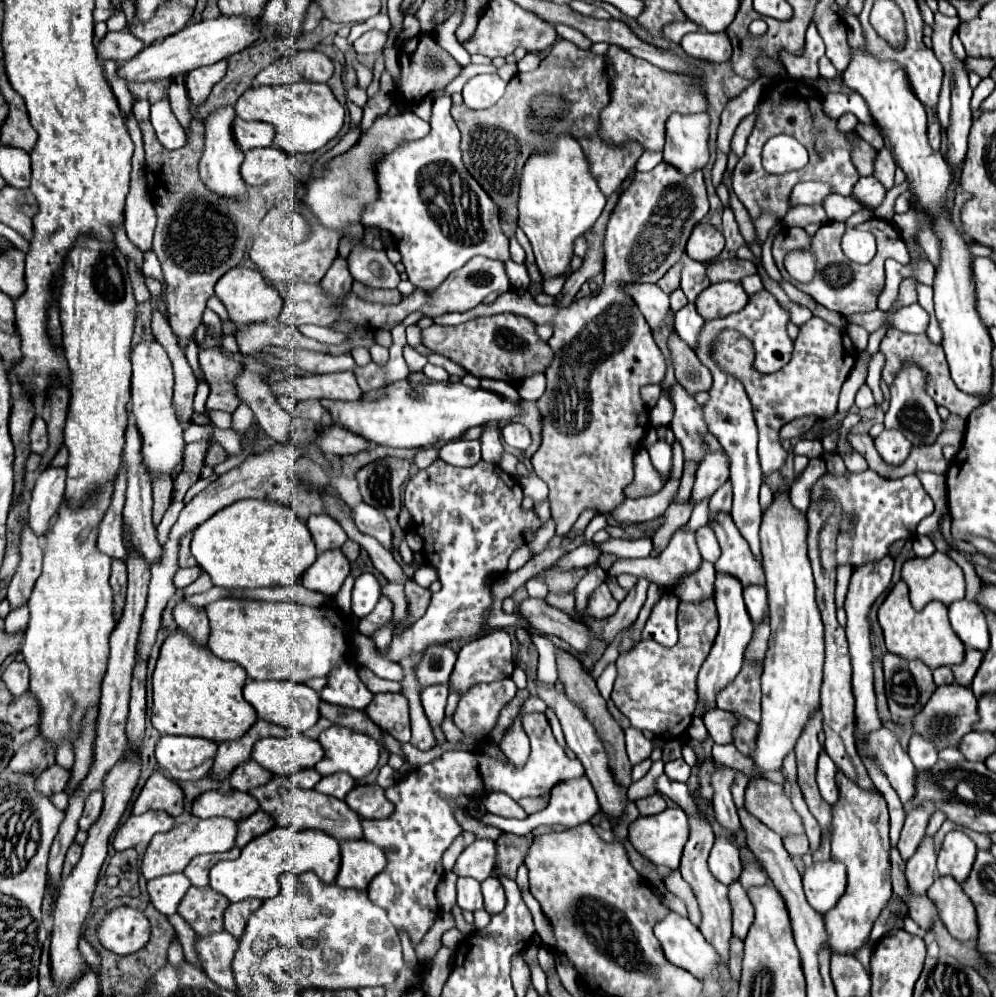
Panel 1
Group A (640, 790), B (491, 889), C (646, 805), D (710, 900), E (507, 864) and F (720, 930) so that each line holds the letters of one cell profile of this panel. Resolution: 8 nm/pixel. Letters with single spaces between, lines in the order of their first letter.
A
B
C
D F
E

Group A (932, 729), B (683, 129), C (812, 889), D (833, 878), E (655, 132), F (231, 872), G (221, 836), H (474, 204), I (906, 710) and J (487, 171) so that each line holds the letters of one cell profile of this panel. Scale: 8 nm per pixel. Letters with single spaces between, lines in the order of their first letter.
A
B
C D
E
F
G
H
I
J

